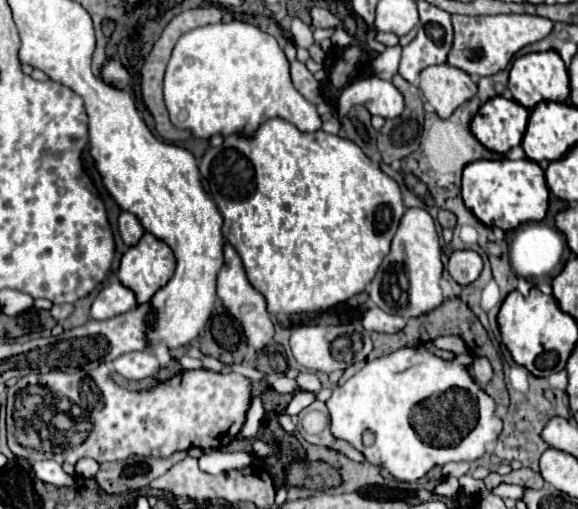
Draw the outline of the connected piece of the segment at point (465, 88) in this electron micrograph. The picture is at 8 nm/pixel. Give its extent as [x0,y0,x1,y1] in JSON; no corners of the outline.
[419,64,477,118]

